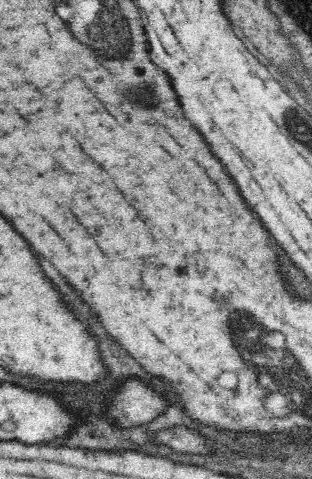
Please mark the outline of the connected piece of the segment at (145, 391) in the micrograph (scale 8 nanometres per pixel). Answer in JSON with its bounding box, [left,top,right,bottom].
[110,379,166,427]

